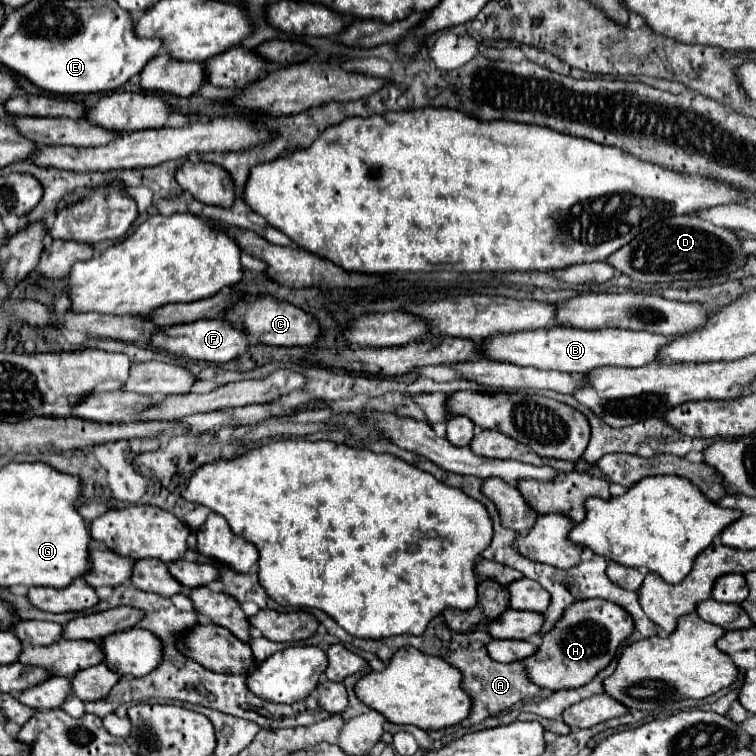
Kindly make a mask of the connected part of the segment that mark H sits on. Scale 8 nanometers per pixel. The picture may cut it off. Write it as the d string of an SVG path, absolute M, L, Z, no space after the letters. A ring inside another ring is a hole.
M599 599L577 601L563 613L559 623L547 635L543 635L539 651L525 659L529 679L551 691L581 687L611 663L617 647L629 635L631 617L627 617L619 605L611 605L609 601Z

